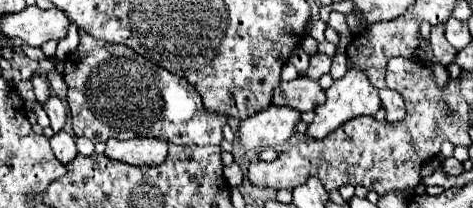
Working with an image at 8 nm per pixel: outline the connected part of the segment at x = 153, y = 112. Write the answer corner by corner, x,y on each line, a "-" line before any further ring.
80,31
80,45
76,47
76,51
72,51
68,57
66,57
66,69
64,69
64,81
68,85
68,95
66,95
66,101
70,105
70,115
72,115
72,129
78,137
88,137
92,139
94,143
98,141
108,141
110,137
116,137
116,139
132,139
134,135
138,137
166,137
168,143
174,143
174,145
220,145
222,143
222,127
228,123
228,115
216,115
216,113
208,113
204,103
202,103
202,97
198,97
198,91
194,91
194,87
190,83
186,83
186,79
150,63
150,61
144,61
142,55
134,53
132,49
124,47
124,45
114,45
114,43
106,43
106,41
98,41
94,39
92,35
88,35
86,31

